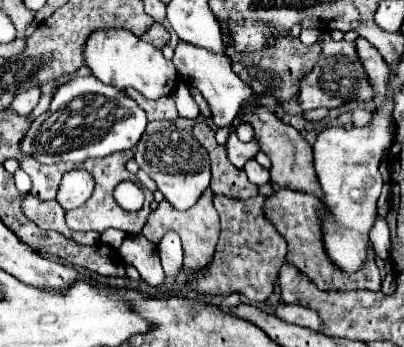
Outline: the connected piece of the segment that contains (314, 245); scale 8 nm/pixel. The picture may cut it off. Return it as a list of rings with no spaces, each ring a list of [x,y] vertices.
[[[273,184],[273,190],[275,190],[275,194],[265,200],[263,212],[271,220],[271,224],[283,234],[283,238],[287,240],[287,244],[289,244],[289,250],[287,250],[289,264],[293,264],[297,270],[301,270],[319,290],[327,290],[327,292],[331,288],[333,290],[357,290],[357,288],[381,290],[381,274],[379,274],[375,252],[373,252],[371,246],[367,248],[367,260],[363,262],[363,268],[359,268],[359,272],[339,270],[335,264],[331,264],[331,260],[325,252],[323,218],[327,216],[327,210],[323,208],[321,200],[311,196],[311,194],[279,188],[275,184]]]

